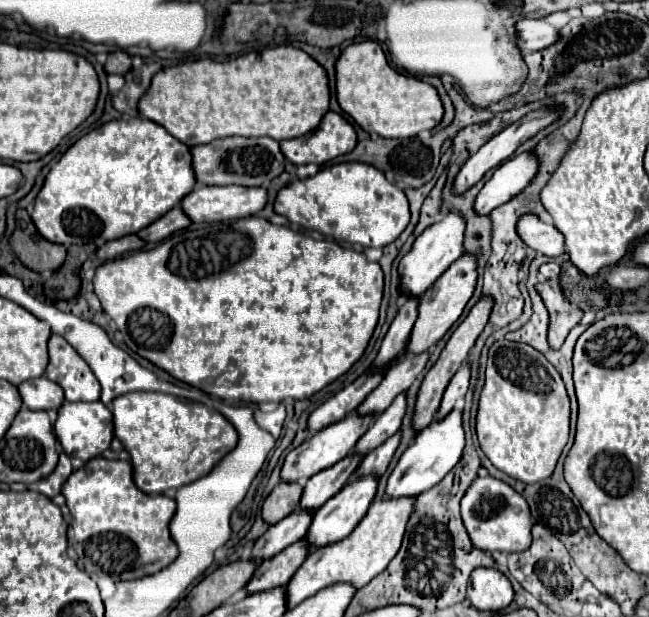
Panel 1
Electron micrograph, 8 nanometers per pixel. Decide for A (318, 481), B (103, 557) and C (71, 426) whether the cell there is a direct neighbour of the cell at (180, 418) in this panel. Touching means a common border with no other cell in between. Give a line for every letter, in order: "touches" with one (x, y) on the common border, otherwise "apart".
A: apart
B: touches (136, 485)
C: touches (112, 420)

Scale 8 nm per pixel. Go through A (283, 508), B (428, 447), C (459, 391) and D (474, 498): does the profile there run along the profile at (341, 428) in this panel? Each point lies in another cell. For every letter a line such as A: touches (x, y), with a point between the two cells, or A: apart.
A: touches (292, 482)
B: apart
C: apart
D: apart

